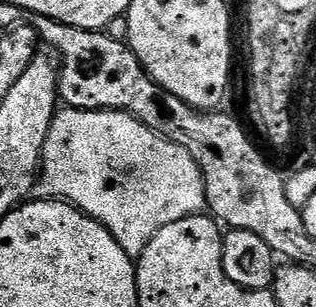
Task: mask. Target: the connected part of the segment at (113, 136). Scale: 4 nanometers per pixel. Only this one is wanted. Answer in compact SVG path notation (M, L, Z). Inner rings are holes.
M68 106L62 107L51 122L31 196L34 200L64 200L87 213L134 258L147 250L151 238L155 238L163 226L171 226L171 222L179 222L188 216L202 215L207 208L203 174L182 144L155 134L127 112L88 112Z

